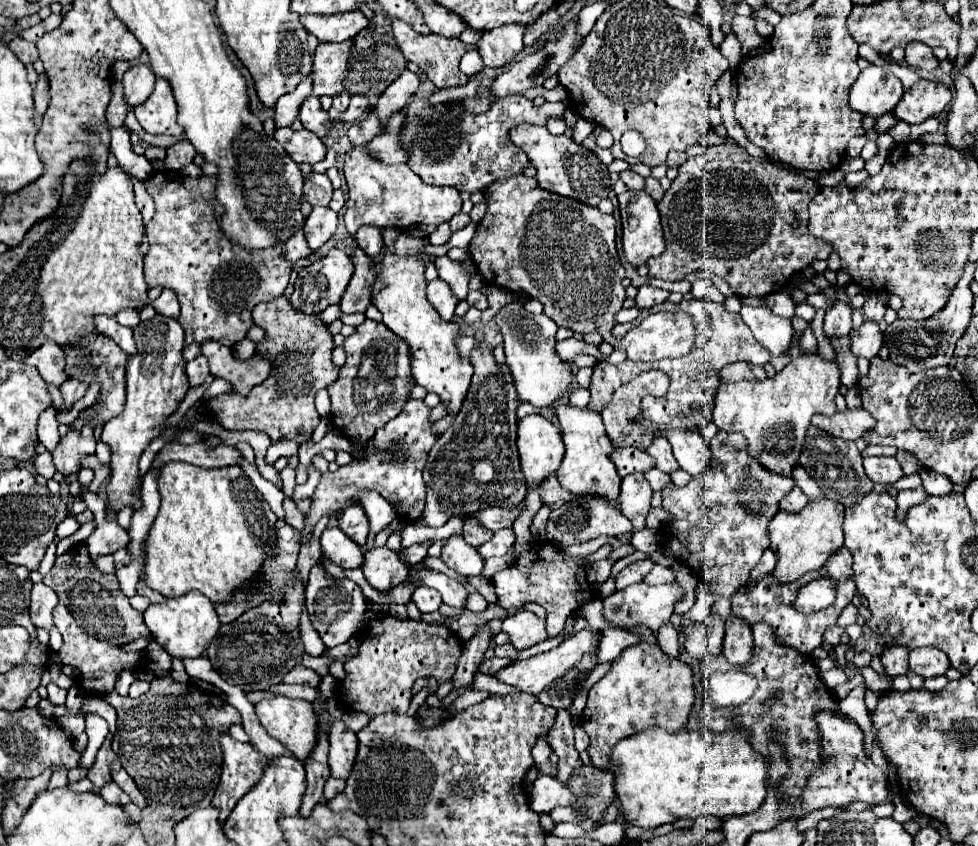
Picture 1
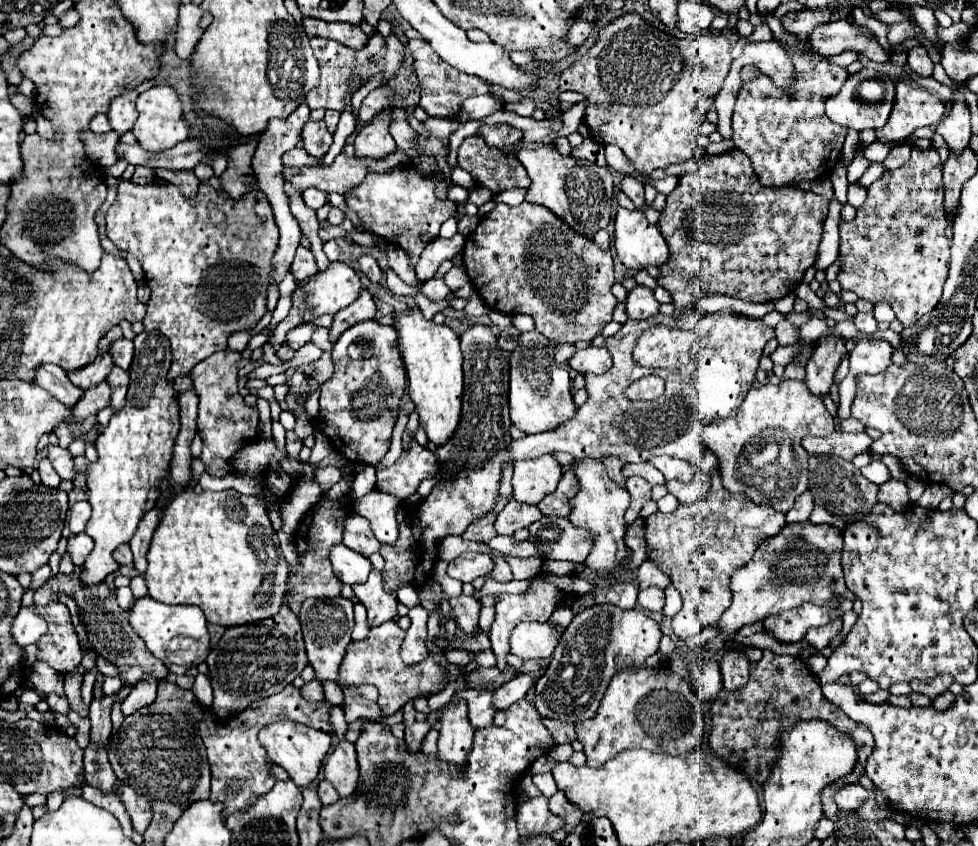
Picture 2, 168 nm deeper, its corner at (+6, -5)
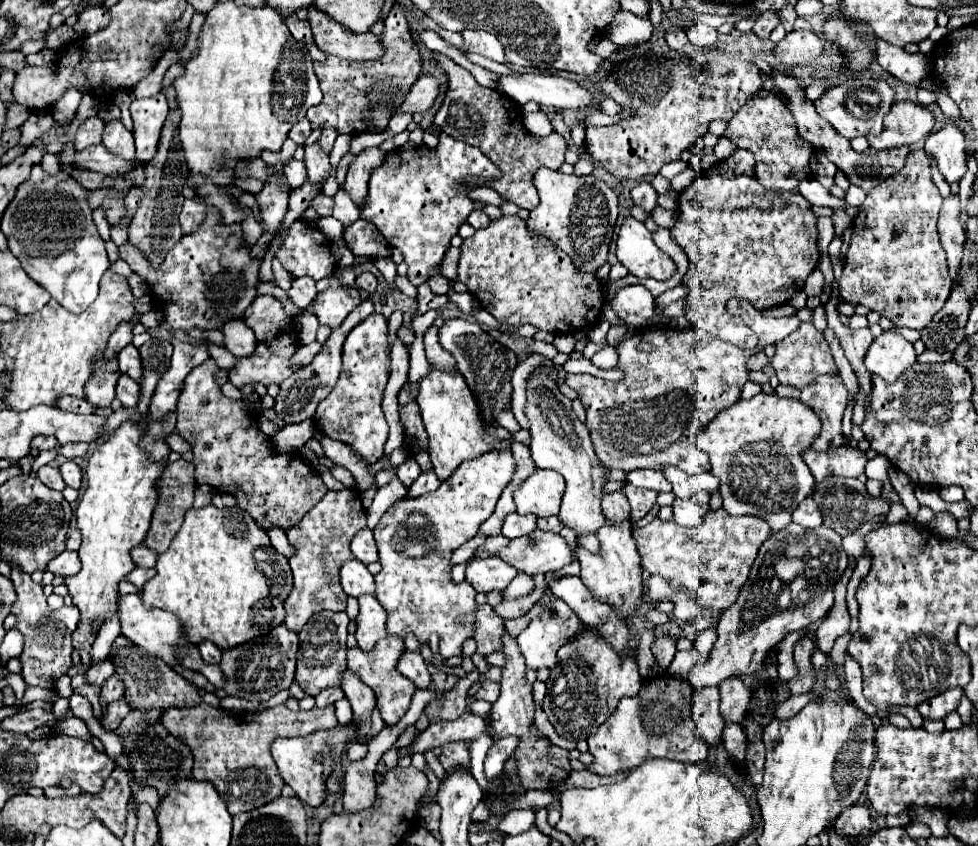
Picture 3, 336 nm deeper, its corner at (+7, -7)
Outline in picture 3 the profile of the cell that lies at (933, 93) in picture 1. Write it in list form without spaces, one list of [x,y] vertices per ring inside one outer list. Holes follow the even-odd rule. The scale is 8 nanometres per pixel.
[[[895,101],[885,117],[881,135],[869,137],[869,143],[875,149],[893,149],[901,145],[915,147],[933,131],[935,123],[935,113],[929,107],[913,101]]]

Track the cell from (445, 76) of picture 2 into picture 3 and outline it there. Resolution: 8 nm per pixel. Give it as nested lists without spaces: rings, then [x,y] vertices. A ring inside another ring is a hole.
[[[431,53],[435,59],[437,67],[441,67],[447,75],[447,93],[443,99],[443,105],[433,117],[433,125],[437,125],[443,133],[451,135],[453,139],[459,139],[467,145],[479,147],[499,169],[501,169],[501,179],[495,179],[493,183],[471,183],[471,185],[481,185],[481,187],[491,187],[495,189],[503,199],[525,207],[533,209],[539,203],[537,189],[531,181],[531,175],[535,167],[547,165],[551,169],[559,169],[561,163],[565,161],[565,149],[567,143],[561,135],[555,131],[549,137],[533,139],[533,135],[525,129],[521,121],[521,109],[515,101],[507,99],[507,95],[499,95],[499,91],[483,87],[475,81],[475,77],[453,63],[449,57],[441,53]]]

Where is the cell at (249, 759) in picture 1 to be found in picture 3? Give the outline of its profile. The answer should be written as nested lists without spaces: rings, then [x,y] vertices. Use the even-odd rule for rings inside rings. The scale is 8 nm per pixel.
[[[199,703],[195,707],[179,707],[179,709],[167,709],[163,713],[165,717],[161,719],[163,725],[167,727],[167,731],[171,731],[173,735],[181,737],[187,741],[187,745],[191,747],[193,755],[195,755],[195,765],[193,765],[193,777],[197,781],[207,781],[211,783],[217,793],[221,795],[221,799],[225,801],[227,809],[231,815],[243,813],[243,811],[251,811],[263,803],[269,803],[271,799],[281,795],[281,787],[283,787],[283,779],[277,771],[277,765],[271,757],[271,743],[275,741],[275,737],[299,737],[299,735],[307,735],[313,733],[317,729],[335,729],[339,727],[339,721],[335,717],[335,707],[313,707],[311,711],[291,711],[287,705],[275,705],[257,713],[237,713],[237,711],[227,711],[227,709],[217,709],[211,707],[207,703]]]

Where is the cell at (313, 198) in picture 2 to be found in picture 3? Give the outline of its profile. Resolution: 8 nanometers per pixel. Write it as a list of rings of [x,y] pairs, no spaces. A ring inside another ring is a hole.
[[[317,195],[313,201],[311,201],[311,207],[323,217],[323,215],[331,215],[331,209],[333,209],[333,199],[331,197],[325,197],[325,195]]]

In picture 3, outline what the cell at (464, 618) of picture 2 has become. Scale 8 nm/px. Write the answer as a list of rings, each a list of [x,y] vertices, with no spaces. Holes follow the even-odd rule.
[[[489,603],[479,605],[475,611],[473,623],[473,637],[477,641],[477,653],[489,655],[499,651],[499,631],[503,631],[503,619],[493,611]]]

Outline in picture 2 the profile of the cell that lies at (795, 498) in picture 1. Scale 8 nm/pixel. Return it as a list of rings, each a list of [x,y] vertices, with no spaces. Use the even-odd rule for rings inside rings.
[[[806,491],[806,493],[802,493],[802,495],[796,499],[794,507],[786,513],[786,521],[788,521],[788,523],[808,521],[808,519],[810,519],[812,509],[814,509],[814,499],[812,499],[810,491]]]

